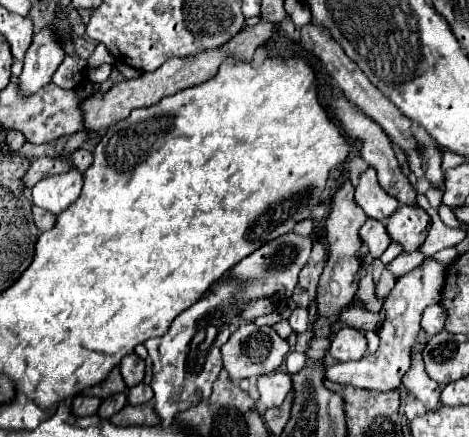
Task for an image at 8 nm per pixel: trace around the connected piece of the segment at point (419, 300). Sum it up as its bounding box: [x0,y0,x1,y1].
[326,257,446,391]

